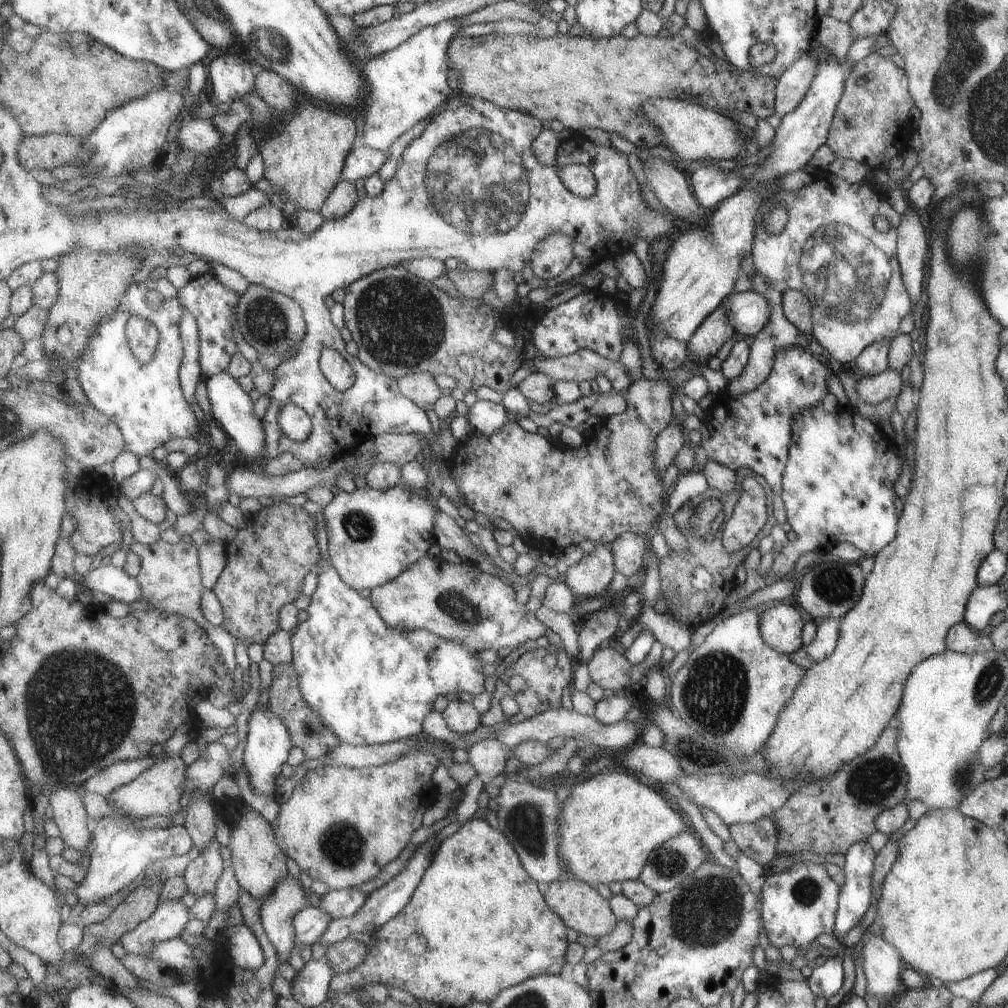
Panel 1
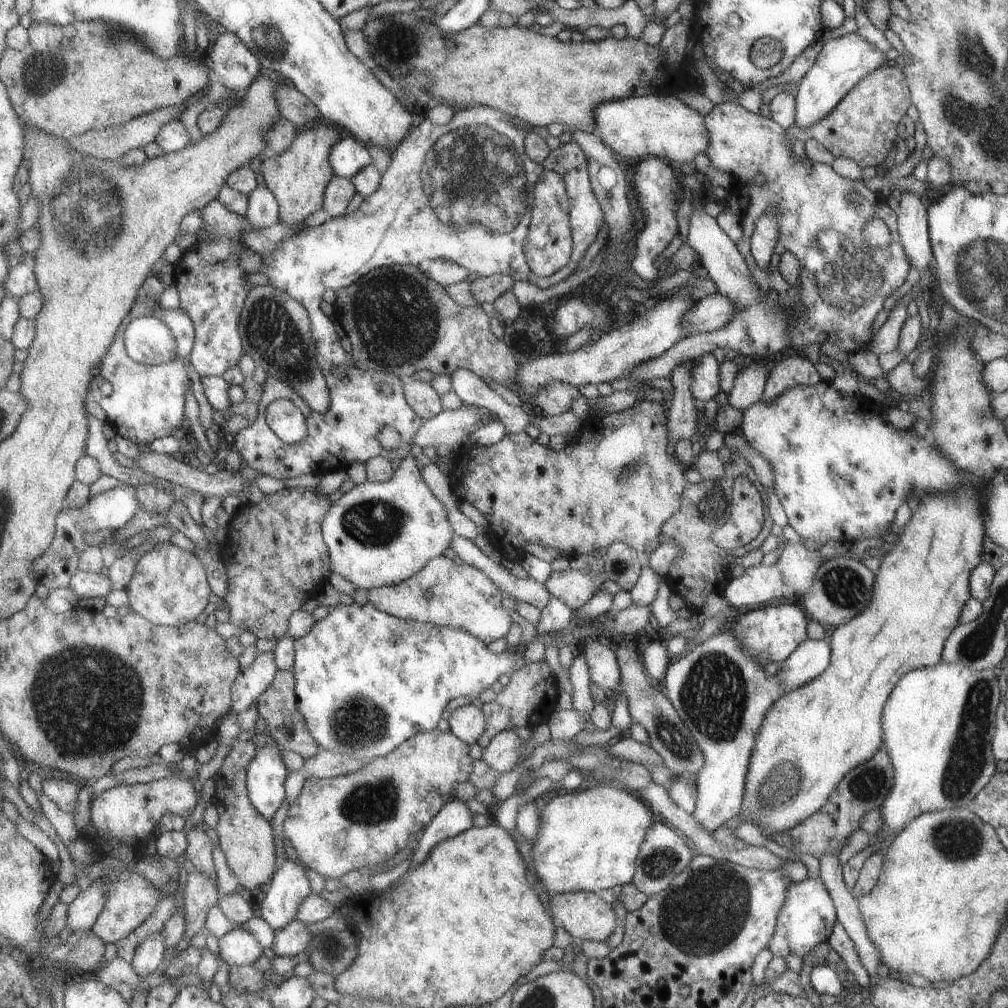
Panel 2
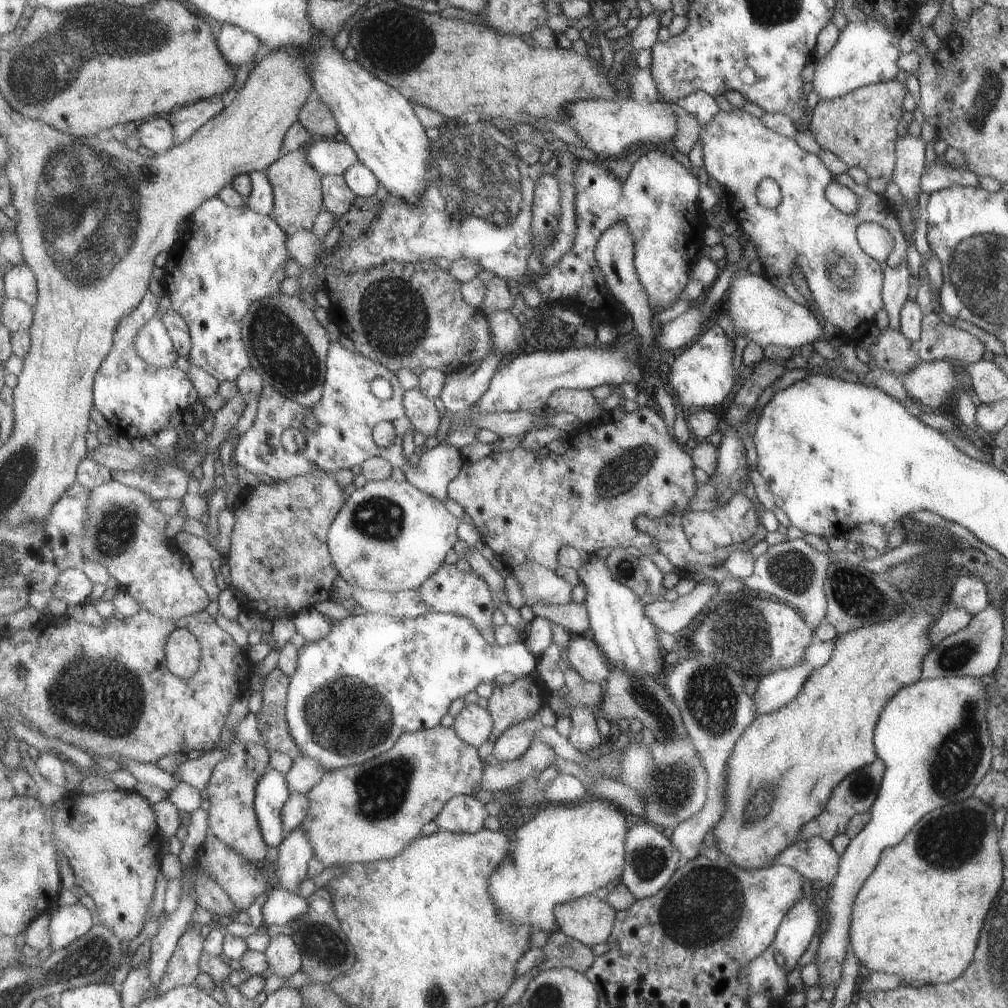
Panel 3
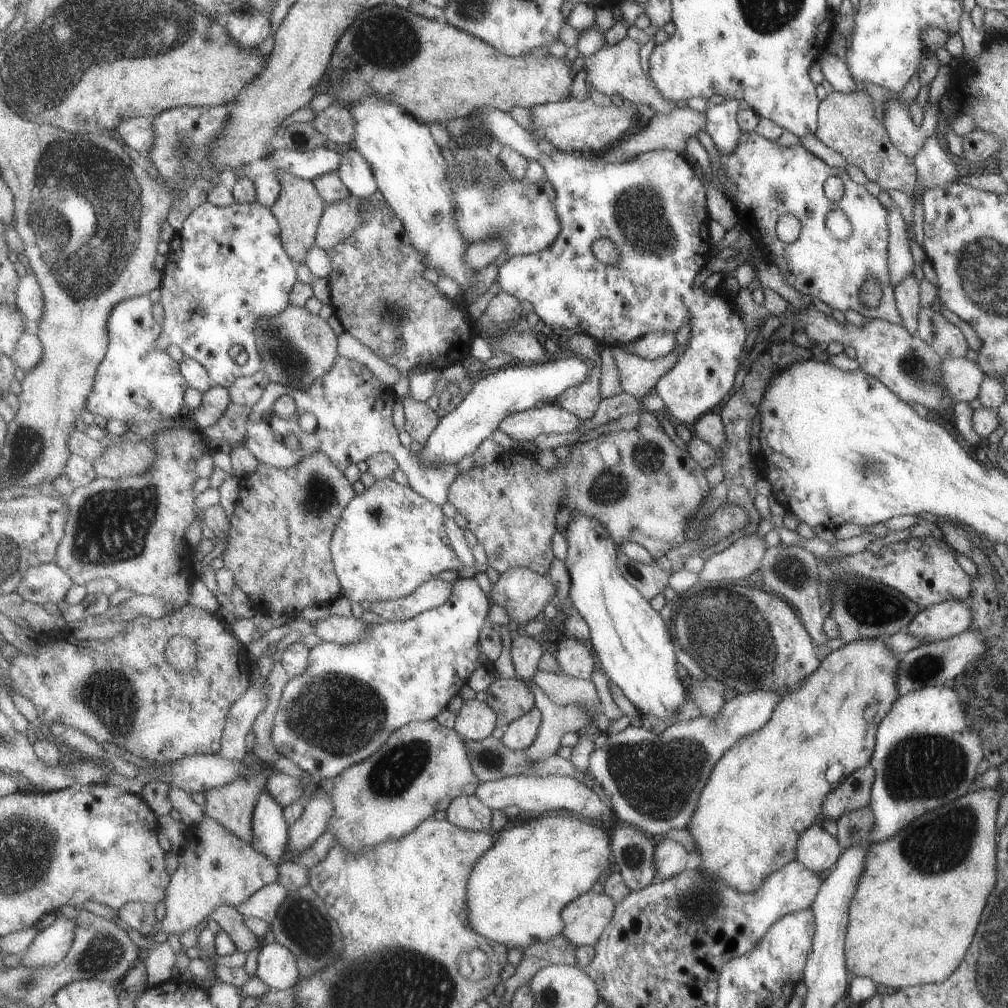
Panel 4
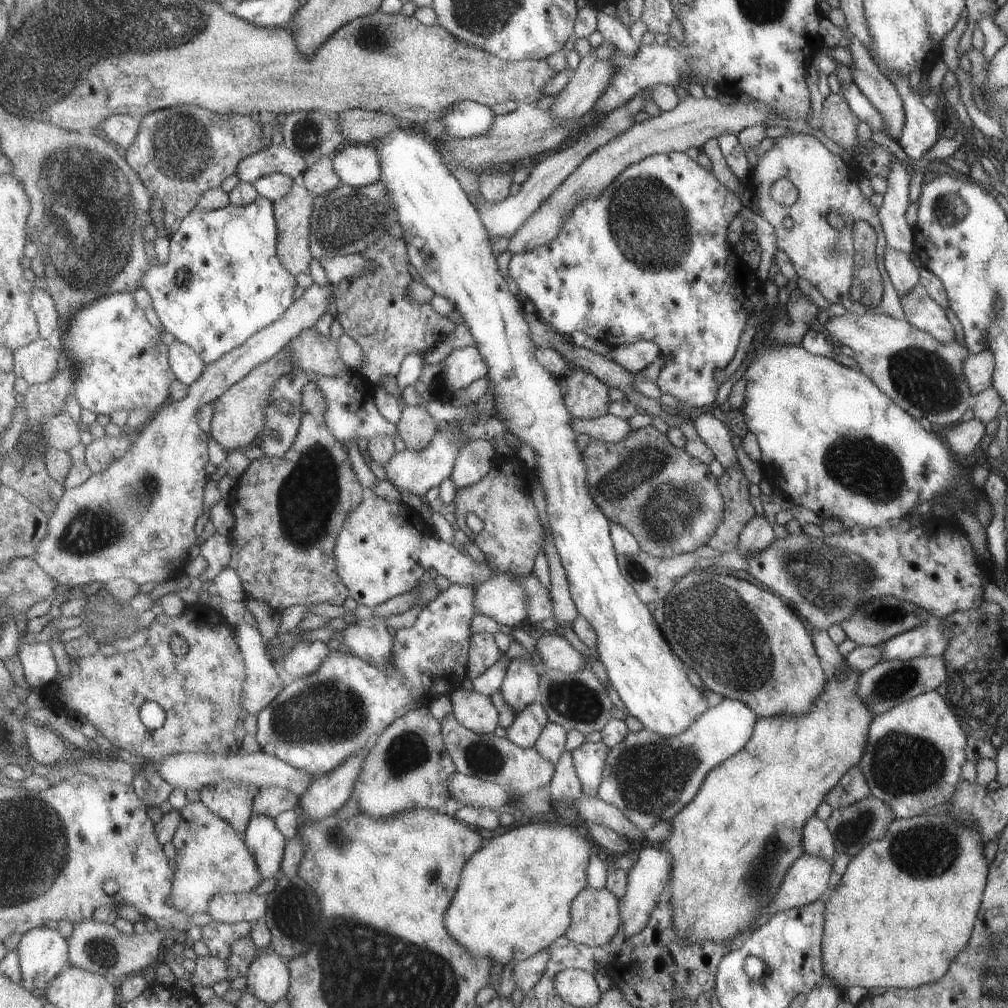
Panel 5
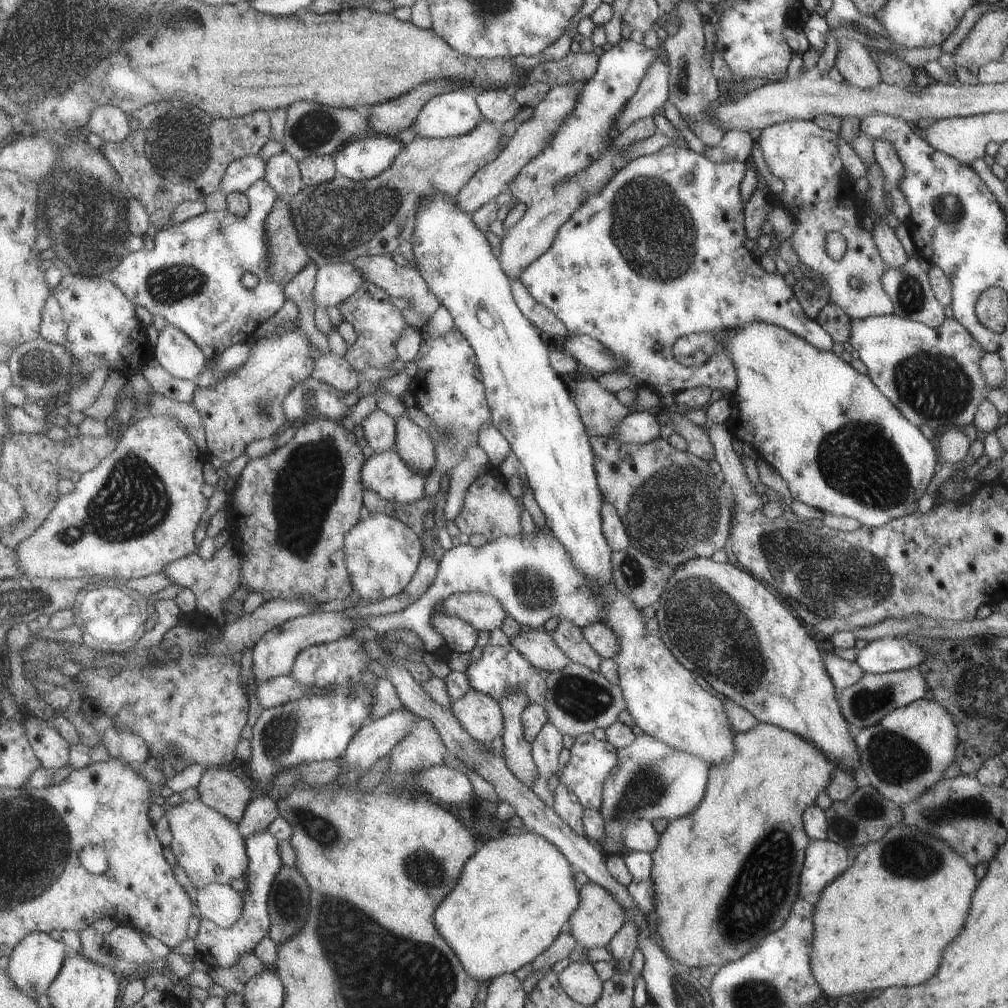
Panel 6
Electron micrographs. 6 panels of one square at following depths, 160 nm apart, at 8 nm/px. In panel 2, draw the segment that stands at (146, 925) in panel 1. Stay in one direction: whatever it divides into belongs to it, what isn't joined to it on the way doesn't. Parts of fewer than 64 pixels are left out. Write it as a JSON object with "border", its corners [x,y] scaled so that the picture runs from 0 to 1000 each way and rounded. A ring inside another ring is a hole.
{"border":[[[163,923],[158,924],[152,929],[146,930],[136,939],[131,957],[139,969],[143,970],[157,962],[162,948],[164,948],[164,942],[166,942],[164,932]]]}

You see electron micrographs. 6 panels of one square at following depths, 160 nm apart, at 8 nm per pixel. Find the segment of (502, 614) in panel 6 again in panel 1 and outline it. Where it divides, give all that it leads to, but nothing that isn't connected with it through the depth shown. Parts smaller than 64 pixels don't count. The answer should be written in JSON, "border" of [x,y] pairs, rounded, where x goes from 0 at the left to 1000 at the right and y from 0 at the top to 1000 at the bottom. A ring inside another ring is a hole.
{"border":[[[592,539],[584,550],[560,567],[560,576],[574,594],[598,591],[610,570],[604,541]]]}

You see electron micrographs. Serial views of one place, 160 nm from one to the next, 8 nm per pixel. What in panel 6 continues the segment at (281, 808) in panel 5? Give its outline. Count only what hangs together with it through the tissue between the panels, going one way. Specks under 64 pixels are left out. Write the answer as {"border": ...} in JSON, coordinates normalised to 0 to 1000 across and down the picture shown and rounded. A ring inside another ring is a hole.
{"border":[[[257,789],[247,797],[246,803],[236,817],[239,827],[246,832],[266,823],[266,819],[278,810],[274,790]]]}

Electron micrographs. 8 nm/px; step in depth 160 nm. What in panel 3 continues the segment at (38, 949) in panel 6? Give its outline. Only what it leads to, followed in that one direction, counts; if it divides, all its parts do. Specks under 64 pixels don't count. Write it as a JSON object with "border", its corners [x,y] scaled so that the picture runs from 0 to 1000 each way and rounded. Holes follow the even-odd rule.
{"border":[[[80,896],[73,898],[56,898],[56,903],[51,907],[50,928],[52,944],[66,940],[71,935],[86,927],[97,914],[94,907],[90,908],[88,901]]]}

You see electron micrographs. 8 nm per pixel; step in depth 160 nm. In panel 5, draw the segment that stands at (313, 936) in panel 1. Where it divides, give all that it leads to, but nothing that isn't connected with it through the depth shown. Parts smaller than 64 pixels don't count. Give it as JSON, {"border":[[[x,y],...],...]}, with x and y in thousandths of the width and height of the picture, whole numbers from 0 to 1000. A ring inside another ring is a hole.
{"border":[[[273,944],[259,947],[251,954],[243,982],[270,998],[286,987],[289,973],[285,952]]]}

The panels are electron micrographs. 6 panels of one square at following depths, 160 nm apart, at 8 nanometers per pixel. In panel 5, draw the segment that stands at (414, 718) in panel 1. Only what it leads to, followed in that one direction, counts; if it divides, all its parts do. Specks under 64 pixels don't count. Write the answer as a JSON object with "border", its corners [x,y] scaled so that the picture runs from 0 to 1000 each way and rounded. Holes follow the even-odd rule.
{"border":[[[449,579],[446,580],[443,585],[438,587],[438,589],[431,595],[428,596],[413,613],[412,619],[407,623],[399,623],[394,625],[391,631],[391,658],[393,659],[393,665],[389,668],[383,668],[376,662],[369,660],[367,657],[362,657],[358,652],[353,649],[340,649],[340,647],[330,646],[326,650],[326,653],[318,660],[310,670],[295,674],[288,673],[285,681],[277,688],[277,690],[262,702],[255,709],[255,734],[259,737],[260,745],[262,747],[268,748],[269,750],[279,752],[283,756],[289,758],[289,760],[294,760],[299,764],[303,764],[311,770],[320,770],[324,767],[328,767],[334,759],[340,758],[344,752],[348,751],[355,744],[361,742],[362,739],[366,738],[367,735],[371,735],[372,732],[379,729],[382,724],[386,722],[395,712],[402,710],[410,698],[416,696],[416,692],[419,692],[421,697],[427,695],[429,692],[434,692],[439,689],[447,689],[447,687],[453,682],[457,681],[457,677],[460,673],[464,672],[464,659],[465,659],[465,641],[467,641],[467,629],[468,627],[468,615],[469,612],[473,611],[472,607],[472,584],[471,582],[465,580]]]}

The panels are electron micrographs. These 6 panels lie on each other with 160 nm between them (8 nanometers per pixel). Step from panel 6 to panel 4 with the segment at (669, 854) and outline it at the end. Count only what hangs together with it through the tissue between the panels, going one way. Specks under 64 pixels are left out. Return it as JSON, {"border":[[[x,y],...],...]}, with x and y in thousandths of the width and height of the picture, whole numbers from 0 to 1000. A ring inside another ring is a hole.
{"border":[[[876,633],[852,634],[838,638],[834,643],[827,646],[822,646],[814,654],[814,659],[797,676],[791,685],[775,690],[766,704],[763,714],[753,724],[735,731],[725,743],[715,750],[693,790],[689,807],[687,808],[686,813],[680,819],[683,826],[688,831],[689,844],[694,851],[691,861],[694,864],[701,865],[706,870],[716,873],[721,879],[728,880],[729,883],[742,886],[754,882],[758,873],[766,865],[790,851],[790,835],[793,833],[794,827],[813,812],[816,803],[816,792],[820,790],[823,784],[829,782],[834,773],[842,770],[848,763],[861,759],[868,744],[868,734],[866,734],[869,730],[868,720],[873,718],[892,690],[892,686],[889,684],[889,665],[892,664],[892,659],[893,654],[881,644]]]}

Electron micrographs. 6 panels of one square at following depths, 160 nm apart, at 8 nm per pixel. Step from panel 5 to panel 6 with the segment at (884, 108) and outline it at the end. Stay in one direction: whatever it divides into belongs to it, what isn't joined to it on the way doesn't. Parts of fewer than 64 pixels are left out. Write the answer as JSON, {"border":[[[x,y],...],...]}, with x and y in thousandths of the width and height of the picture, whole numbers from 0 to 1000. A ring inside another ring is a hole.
{"border":[[[839,37],[829,41],[830,52],[826,65],[833,71],[837,81],[855,88],[872,84],[873,70],[864,59],[860,47]]]}

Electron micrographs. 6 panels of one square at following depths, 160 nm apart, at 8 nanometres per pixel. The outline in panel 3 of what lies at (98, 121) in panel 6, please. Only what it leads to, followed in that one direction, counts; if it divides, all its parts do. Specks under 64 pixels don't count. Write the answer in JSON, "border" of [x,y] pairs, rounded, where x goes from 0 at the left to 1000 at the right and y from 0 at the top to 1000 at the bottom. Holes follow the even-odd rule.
{"border":[[[150,116],[136,124],[135,135],[140,143],[155,153],[163,153],[174,143],[173,127],[169,119]]]}

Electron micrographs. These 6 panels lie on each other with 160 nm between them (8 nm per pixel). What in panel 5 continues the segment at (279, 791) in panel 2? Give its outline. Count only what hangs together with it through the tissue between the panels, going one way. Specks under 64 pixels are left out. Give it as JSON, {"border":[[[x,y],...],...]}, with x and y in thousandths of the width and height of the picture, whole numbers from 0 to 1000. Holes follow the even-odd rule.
{"border":[[[252,808],[241,827],[261,872],[278,868],[286,831],[275,821],[272,812]]]}

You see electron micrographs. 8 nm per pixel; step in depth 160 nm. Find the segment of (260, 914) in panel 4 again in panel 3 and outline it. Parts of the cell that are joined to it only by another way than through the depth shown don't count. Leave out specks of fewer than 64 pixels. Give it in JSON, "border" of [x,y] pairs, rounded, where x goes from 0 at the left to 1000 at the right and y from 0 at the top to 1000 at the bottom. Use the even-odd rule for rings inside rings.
{"border":[[[270,880],[260,899],[261,916],[265,919],[280,919],[307,905],[308,896],[297,886],[290,886],[283,880]]]}

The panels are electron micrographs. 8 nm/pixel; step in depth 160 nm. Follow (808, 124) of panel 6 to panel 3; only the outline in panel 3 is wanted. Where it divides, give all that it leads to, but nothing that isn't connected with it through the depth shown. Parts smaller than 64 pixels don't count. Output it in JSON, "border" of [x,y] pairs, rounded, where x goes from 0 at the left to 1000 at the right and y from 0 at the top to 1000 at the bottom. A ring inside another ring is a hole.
{"border":[[[734,108],[723,112],[713,110],[697,129],[693,129],[692,138],[696,143],[699,171],[713,184],[719,185],[723,192],[722,211],[734,223],[740,237],[748,242],[760,278],[773,285],[785,298],[801,305],[801,298],[793,292],[784,273],[786,267],[790,265],[802,282],[813,312],[816,317],[828,324],[828,331],[833,340],[853,341],[866,321],[867,312],[877,304],[875,292],[877,267],[893,263],[893,260],[900,256],[901,246],[898,244],[897,232],[894,232],[892,222],[884,212],[880,199],[876,198],[876,194],[866,191],[860,184],[850,185],[839,172],[825,174],[810,153],[801,152],[787,140],[787,137],[772,134],[763,129],[754,118]],[[759,176],[766,177],[774,187],[775,198],[767,206],[755,204],[749,194],[752,181]],[[824,180],[842,186],[842,188],[848,191],[851,203],[845,211],[836,212],[818,196],[817,187]],[[854,221],[870,221],[884,231],[885,245],[877,258],[877,263],[858,252],[851,243],[849,226]]]}

